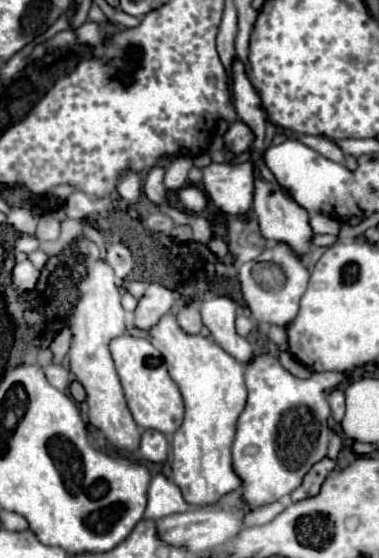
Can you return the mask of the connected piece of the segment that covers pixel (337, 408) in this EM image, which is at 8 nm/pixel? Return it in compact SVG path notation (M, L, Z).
M342 389L330 391L328 401L330 401L330 407L332 407L332 417L334 417L334 421L340 423L342 417L344 417L344 391L342 391Z

